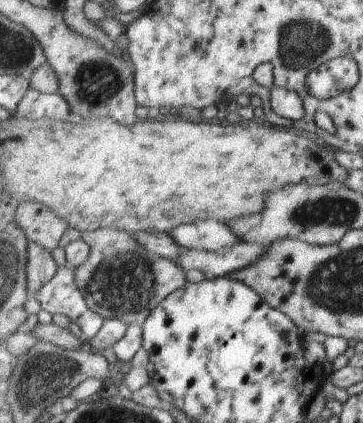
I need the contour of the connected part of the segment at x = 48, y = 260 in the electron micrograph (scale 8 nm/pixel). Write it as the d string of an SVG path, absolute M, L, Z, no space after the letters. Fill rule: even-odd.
M29 242L27 259L29 295L35 296L38 290L57 277L58 270L58 264L50 251L36 242Z

